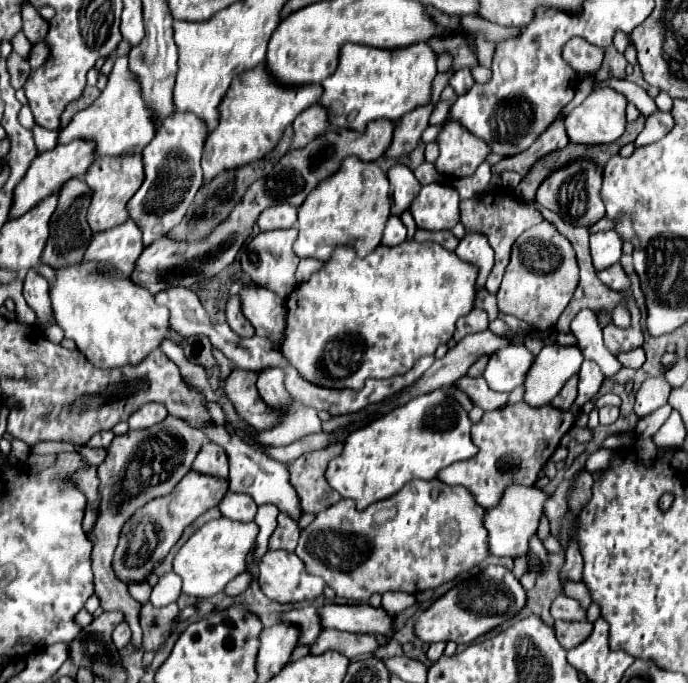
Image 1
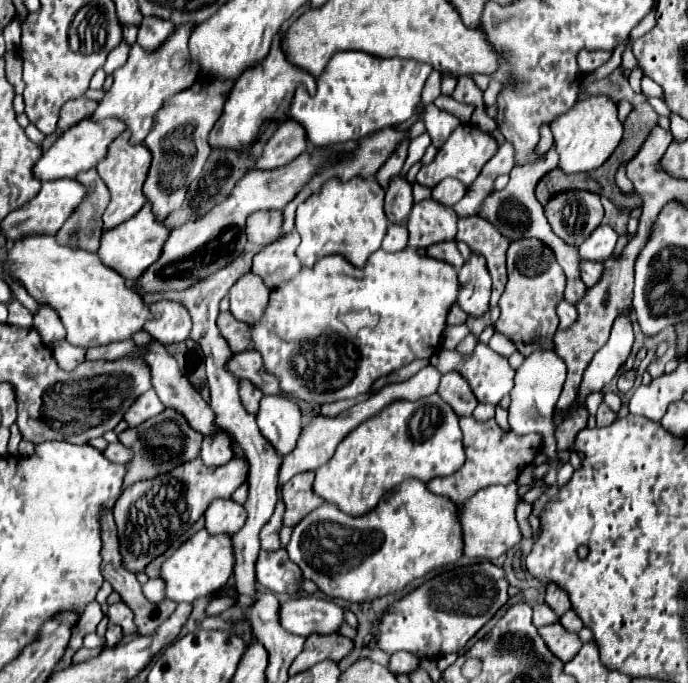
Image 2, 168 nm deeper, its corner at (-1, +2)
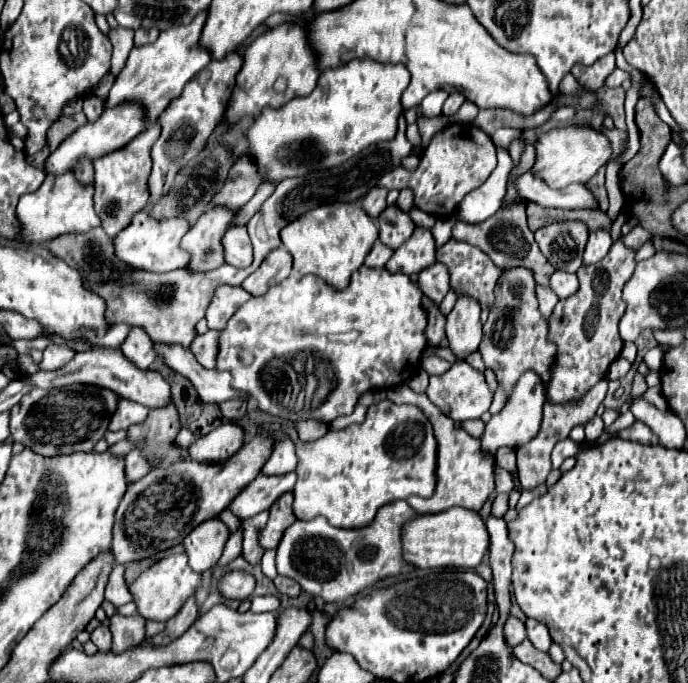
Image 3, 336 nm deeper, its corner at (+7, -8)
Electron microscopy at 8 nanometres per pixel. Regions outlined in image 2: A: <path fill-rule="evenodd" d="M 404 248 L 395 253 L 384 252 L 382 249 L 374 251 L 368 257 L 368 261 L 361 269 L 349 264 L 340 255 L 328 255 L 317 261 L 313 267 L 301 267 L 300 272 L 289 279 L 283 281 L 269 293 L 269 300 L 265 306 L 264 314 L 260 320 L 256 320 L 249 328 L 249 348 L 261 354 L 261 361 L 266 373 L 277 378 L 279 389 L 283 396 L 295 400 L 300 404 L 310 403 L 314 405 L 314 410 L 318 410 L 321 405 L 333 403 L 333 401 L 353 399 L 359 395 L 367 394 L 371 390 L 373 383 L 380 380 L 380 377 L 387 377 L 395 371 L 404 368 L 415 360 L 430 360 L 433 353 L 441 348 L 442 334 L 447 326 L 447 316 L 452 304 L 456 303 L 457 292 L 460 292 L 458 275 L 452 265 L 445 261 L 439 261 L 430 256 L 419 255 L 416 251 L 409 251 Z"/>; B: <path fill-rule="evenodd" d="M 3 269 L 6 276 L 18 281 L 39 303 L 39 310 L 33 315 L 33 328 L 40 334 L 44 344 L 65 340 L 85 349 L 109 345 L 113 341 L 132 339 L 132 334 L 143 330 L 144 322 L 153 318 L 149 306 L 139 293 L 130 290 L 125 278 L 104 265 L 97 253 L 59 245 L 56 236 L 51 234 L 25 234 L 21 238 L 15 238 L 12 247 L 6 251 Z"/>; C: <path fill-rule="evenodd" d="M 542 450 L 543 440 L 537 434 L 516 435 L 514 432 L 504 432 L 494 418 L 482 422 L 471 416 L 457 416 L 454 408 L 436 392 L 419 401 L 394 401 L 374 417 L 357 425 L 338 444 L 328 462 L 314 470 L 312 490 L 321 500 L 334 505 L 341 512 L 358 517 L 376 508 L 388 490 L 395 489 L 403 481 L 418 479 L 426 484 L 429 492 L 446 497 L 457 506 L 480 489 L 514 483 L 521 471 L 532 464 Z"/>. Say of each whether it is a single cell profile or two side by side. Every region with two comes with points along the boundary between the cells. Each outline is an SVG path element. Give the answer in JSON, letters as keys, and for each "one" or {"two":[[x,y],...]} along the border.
{"A":"one","B":{"two":[[39,304],[44,304],[50,308],[59,318],[65,331],[65,340]]},"C":{"two":[[459,416],[463,462],[454,472],[445,476],[435,476],[424,483]]}}

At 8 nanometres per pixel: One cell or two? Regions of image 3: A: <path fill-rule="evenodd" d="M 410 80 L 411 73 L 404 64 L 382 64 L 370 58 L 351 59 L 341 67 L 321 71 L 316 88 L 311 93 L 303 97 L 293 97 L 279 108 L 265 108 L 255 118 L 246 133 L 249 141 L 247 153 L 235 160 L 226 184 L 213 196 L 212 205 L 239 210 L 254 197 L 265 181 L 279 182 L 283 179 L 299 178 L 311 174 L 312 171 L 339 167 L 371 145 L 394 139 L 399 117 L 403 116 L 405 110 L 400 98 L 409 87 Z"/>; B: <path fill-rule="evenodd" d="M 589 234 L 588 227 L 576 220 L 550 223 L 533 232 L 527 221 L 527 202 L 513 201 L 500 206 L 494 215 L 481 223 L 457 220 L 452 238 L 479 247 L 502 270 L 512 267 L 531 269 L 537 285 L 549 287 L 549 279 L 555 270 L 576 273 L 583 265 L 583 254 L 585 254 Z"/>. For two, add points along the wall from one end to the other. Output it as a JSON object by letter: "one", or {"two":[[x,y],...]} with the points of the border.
{"A":{"two":[[248,153],[256,164],[260,175],[265,180]]},"B":{"two":[[535,232],[534,239],[539,246],[539,250],[555,269]]}}

